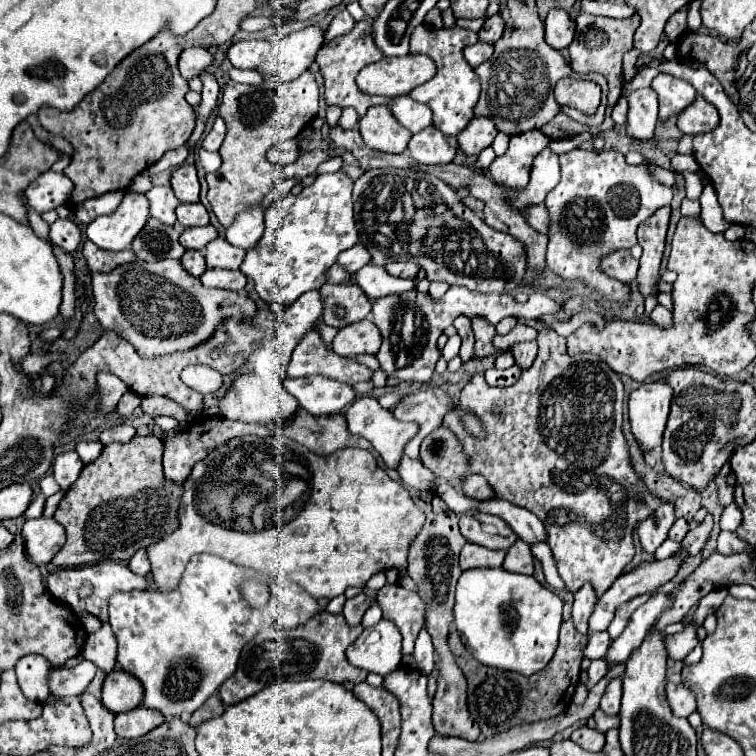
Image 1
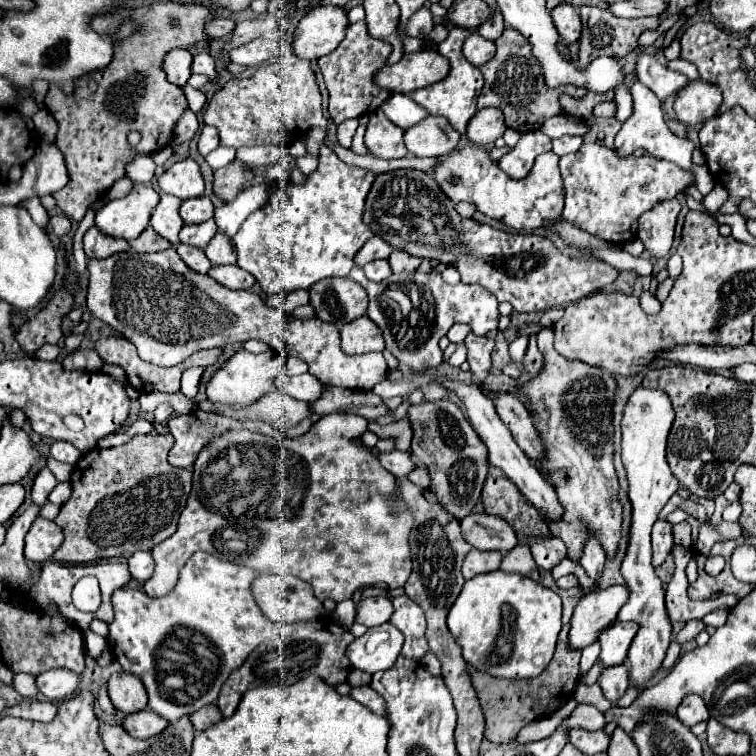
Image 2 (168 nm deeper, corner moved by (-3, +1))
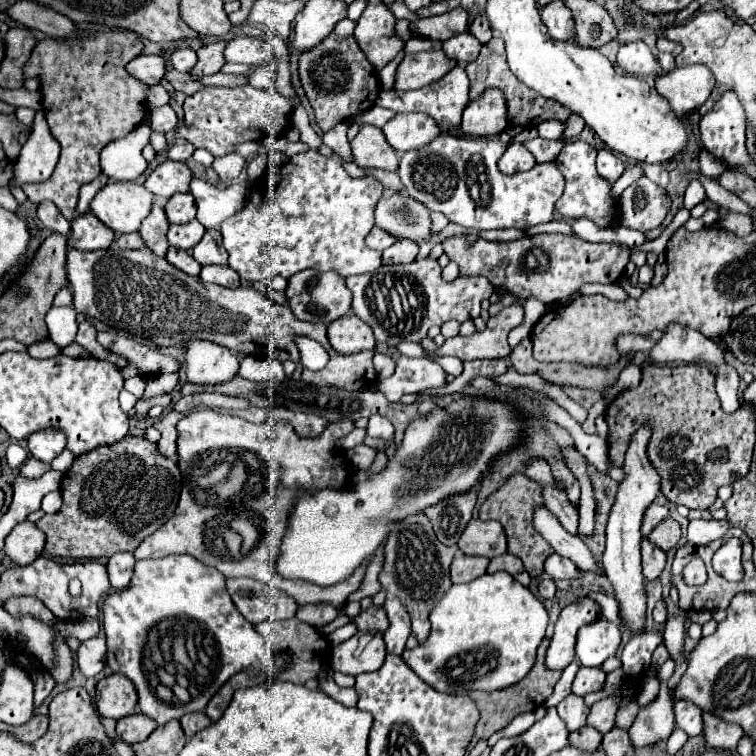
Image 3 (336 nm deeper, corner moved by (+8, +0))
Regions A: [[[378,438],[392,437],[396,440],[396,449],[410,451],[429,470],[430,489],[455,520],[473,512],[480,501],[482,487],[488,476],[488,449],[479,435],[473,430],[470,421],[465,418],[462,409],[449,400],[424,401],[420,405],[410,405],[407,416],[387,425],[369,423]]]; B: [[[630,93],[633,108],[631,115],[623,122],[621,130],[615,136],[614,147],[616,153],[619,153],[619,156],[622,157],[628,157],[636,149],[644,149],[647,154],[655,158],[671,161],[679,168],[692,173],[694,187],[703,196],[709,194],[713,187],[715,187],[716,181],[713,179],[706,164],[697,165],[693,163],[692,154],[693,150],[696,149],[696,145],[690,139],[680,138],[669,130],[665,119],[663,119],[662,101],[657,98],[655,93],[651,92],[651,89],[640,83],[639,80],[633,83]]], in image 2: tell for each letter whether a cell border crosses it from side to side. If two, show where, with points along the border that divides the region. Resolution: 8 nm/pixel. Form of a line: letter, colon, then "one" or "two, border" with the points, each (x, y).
A: two, border (407, 415), (408, 423), (411, 427), (410, 450)
B: one

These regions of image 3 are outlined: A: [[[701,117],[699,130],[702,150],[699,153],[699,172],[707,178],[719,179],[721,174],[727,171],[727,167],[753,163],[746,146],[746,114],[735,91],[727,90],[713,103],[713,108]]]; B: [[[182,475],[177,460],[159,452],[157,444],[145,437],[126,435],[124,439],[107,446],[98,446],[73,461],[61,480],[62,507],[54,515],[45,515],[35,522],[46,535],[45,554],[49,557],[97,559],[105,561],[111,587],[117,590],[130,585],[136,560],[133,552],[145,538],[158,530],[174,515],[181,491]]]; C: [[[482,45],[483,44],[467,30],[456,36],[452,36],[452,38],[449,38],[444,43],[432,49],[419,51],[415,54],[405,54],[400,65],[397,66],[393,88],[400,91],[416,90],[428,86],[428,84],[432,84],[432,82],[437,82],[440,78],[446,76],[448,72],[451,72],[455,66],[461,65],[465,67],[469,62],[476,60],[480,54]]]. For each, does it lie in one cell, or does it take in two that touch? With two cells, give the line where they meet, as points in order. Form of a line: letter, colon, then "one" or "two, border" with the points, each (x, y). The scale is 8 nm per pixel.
A: two, border (702, 148), (717, 156), (727, 166)
B: two, border (132, 553), (130, 551), (116, 551), (104, 560)
C: two, border (439, 45), (447, 55), (457, 64)

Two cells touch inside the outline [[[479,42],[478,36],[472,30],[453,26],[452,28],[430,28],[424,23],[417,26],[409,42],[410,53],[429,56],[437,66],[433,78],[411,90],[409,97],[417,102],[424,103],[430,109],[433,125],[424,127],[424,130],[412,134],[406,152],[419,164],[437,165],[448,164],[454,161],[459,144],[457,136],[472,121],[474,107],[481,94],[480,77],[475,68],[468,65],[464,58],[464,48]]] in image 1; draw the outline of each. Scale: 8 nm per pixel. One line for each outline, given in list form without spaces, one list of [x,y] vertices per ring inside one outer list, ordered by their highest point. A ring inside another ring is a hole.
[[[424,23],[417,26],[409,42],[410,53],[429,56],[437,66],[433,78],[411,90],[409,97],[417,102],[424,103],[430,109],[433,125],[448,136],[457,137],[472,121],[474,107],[481,94],[480,77],[475,68],[468,65],[464,58],[464,48],[479,42],[478,36],[472,30],[453,26],[452,28],[430,28]]]
[[[431,125],[412,134],[406,152],[419,164],[442,165],[454,161],[457,149],[457,137],[448,136]]]

